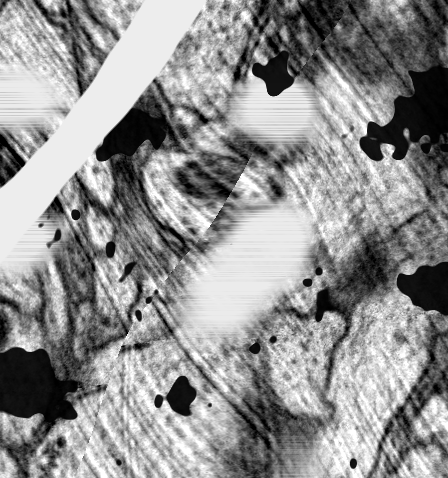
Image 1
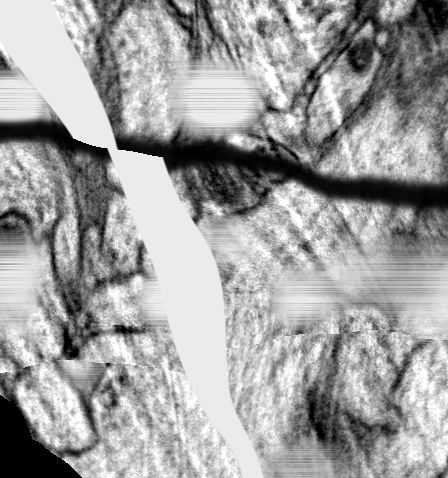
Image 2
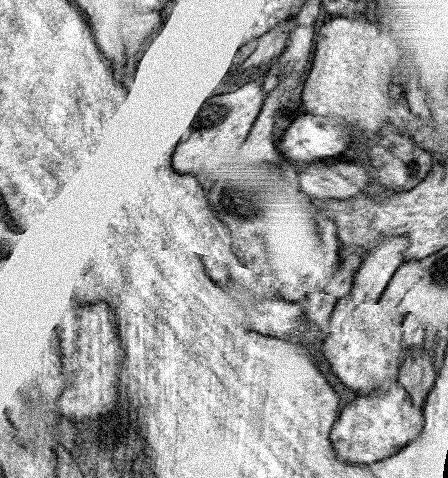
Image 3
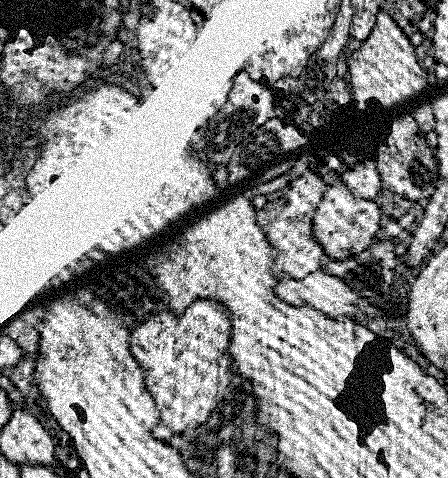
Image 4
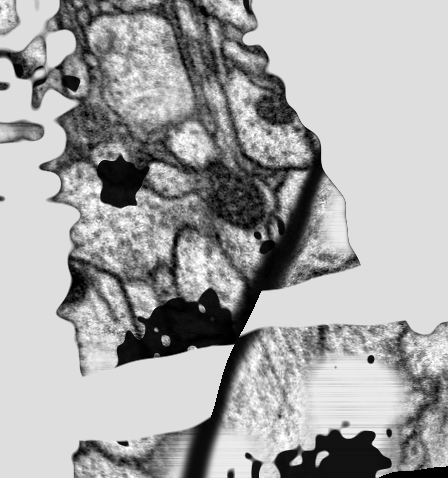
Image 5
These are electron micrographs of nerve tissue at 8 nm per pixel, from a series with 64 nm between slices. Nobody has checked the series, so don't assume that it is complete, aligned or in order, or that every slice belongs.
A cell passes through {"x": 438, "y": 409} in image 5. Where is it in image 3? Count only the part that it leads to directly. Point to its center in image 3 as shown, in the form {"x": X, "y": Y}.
{"x": 31, "y": 469}

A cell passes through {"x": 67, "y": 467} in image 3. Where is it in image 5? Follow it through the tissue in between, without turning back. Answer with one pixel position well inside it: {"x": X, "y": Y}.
{"x": 414, "y": 454}

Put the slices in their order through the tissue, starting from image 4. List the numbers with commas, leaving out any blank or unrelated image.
4, 1, 2, 3, 5

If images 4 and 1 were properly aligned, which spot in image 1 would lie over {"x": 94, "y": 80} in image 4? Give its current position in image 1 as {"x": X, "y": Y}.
{"x": 343, "y": 62}

